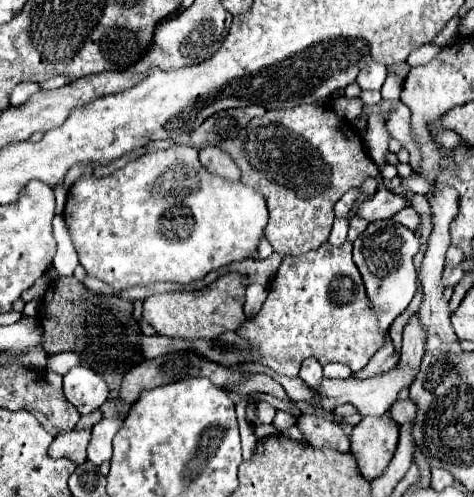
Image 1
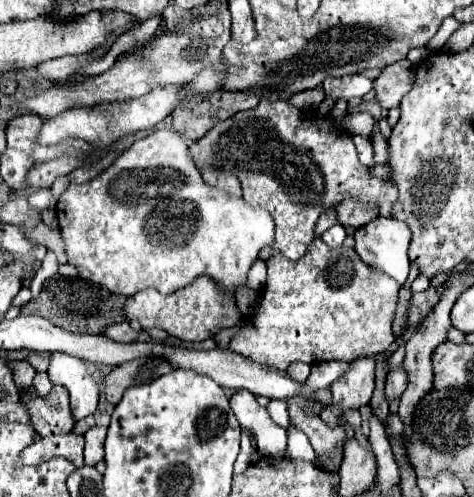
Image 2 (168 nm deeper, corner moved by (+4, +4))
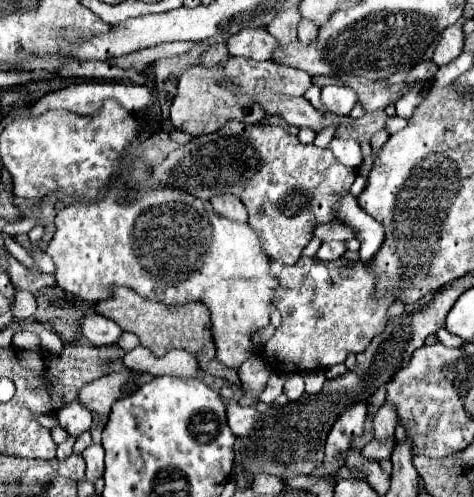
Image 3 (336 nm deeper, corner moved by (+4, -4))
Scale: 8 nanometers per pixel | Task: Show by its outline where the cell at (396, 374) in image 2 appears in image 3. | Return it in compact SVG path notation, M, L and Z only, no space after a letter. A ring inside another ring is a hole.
M385 402L379 412L373 416L373 432L375 440L391 440L395 436L395 426L397 426L397 412L389 408Z

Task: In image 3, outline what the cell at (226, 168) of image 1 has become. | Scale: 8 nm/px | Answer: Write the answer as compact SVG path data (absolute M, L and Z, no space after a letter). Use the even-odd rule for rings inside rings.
M223 194L223 196L215 196L211 200L211 206L217 214L235 220L235 222L247 222L247 210L243 208L243 204L237 200L237 196L231 194Z

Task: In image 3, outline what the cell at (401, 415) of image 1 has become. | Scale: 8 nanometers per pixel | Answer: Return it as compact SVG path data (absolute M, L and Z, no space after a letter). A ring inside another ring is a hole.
M371 440L371 442L361 450L361 456L379 462L379 460L387 460L387 458L391 456L391 452L393 452L391 442L383 442L383 444L379 444L379 440Z

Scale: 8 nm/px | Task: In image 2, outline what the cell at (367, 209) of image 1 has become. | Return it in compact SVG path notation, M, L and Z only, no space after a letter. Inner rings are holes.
M347 198L341 204L337 204L337 216L339 216L339 224L361 228L363 224L379 216L379 208L363 204L359 202L359 198Z

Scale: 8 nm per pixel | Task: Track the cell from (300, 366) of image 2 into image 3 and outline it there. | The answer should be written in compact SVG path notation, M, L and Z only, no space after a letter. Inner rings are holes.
M289 374L283 392L289 400L299 400L303 394L303 376L301 374Z

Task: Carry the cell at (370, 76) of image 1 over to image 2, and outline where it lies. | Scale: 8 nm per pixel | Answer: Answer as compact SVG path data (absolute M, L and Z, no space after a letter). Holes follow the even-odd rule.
M349 74L341 76L339 80L327 78L323 82L325 94L333 94L335 98L363 98L373 88L373 78L367 78L365 74Z

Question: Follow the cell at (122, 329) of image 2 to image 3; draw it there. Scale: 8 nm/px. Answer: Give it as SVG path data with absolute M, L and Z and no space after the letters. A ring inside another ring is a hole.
M87 312L79 318L79 328L81 334L95 346L107 346L115 344L117 338L121 336L121 328L111 320L95 312Z

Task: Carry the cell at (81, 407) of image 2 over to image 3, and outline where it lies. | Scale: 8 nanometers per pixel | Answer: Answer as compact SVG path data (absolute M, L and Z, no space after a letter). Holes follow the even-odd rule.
M77 400L71 402L67 408L61 408L61 410L57 412L57 418L59 418L61 428L65 428L69 436L79 436L79 434L83 434L85 430L89 430L91 420L93 420L91 412L89 412L83 404L79 404Z

